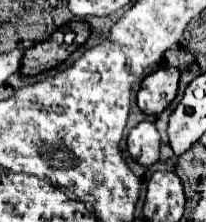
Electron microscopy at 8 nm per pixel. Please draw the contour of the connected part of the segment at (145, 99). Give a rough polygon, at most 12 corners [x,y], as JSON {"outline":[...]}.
{"outline":[[159,68],[139,88],[145,114],[161,114],[175,98],[177,68]]}

